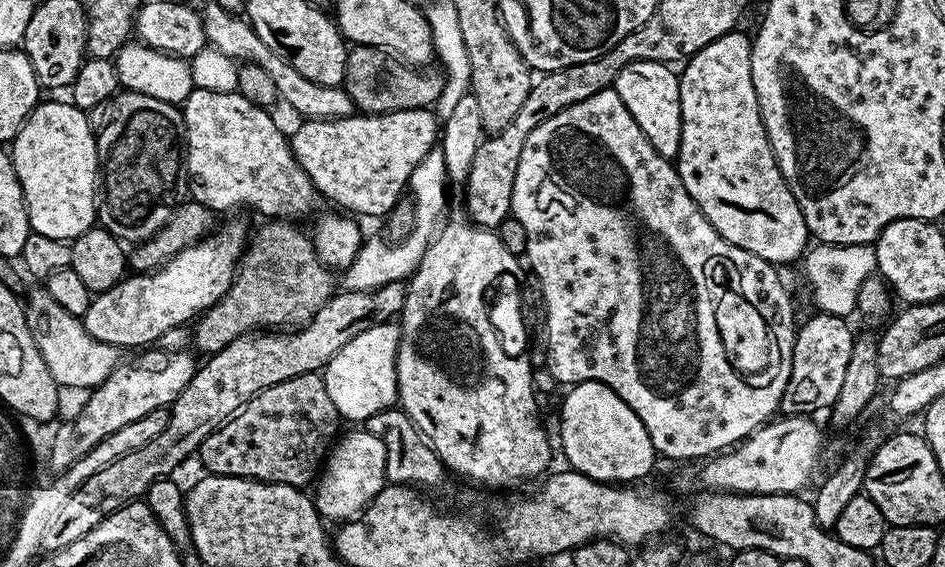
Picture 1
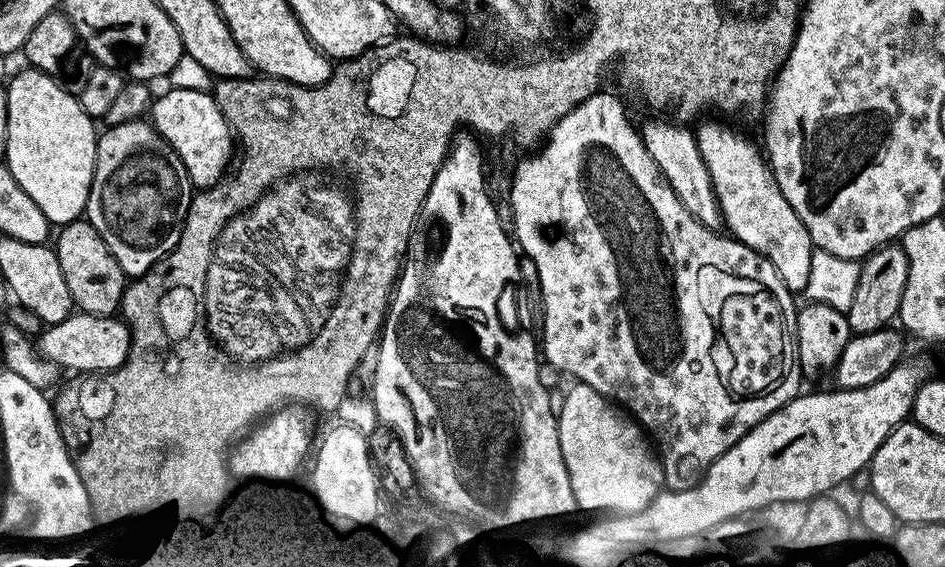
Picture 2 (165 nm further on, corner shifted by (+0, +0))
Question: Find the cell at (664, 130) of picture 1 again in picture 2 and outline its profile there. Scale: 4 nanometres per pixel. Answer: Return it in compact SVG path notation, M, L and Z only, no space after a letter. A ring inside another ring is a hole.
M664 118L652 119L656 120L650 121L645 128L642 128L643 135L646 137L644 145L646 150L650 150L650 158L658 162L658 170L662 170L678 202L682 202L682 206L690 210L692 217L702 222L702 226L713 230L719 229L722 224L720 207L714 194L710 170L706 170L706 162L702 162L702 154L698 150L695 131L691 127L681 126L676 122L667 124Z

